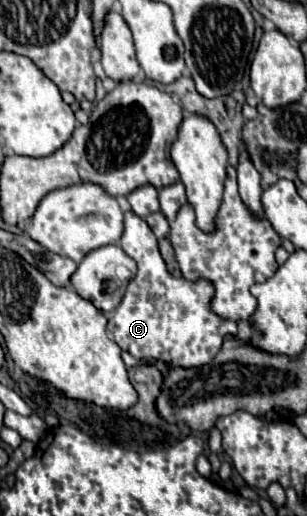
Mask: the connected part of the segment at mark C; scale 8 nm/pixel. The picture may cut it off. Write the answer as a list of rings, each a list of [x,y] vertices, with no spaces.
[[[131,209],[125,211],[125,231],[119,245],[135,259],[137,275],[127,285],[119,307],[109,315],[107,329],[115,343],[135,359],[159,359],[173,367],[201,367],[209,363],[219,353],[223,337],[237,333],[237,323],[211,313],[209,301],[213,297],[213,285],[205,279],[191,283],[183,277],[173,277],[159,255],[157,239],[147,221]]]

